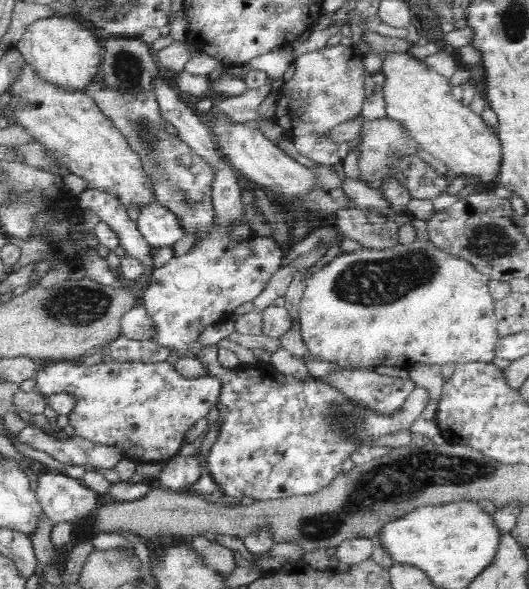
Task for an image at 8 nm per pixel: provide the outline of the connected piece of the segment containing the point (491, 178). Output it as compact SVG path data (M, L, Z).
M407 52L390 54L381 69L386 76L383 90L387 117L401 123L407 135L425 152L442 160L447 170L480 178L479 184L492 190L497 185L502 165L502 144L496 126L489 126L470 106L455 100L446 76Z

